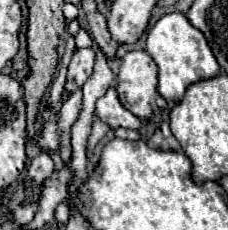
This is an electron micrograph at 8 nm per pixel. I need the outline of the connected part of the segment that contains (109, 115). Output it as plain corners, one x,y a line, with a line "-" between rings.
110,87
106,91
106,95
96,103
96,115
110,129
118,129
118,127
138,129
140,127
140,119
134,117
128,109
122,107
122,103
118,101
118,95
116,95
116,89
114,87

